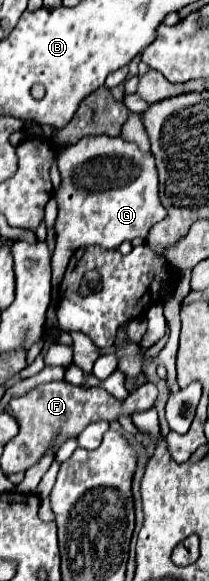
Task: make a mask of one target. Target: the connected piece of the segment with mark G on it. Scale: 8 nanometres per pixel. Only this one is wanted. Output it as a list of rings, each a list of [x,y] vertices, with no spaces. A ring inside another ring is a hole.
[[[86,136],[72,146],[62,148],[58,160],[62,182],[54,192],[54,200],[58,202],[58,218],[56,218],[56,250],[52,256],[52,286],[58,286],[70,256],[78,248],[100,246],[106,250],[118,248],[124,240],[146,238],[148,230],[166,218],[166,208],[158,202],[158,176],[152,154],[142,154],[136,144],[122,140],[120,136]]]

